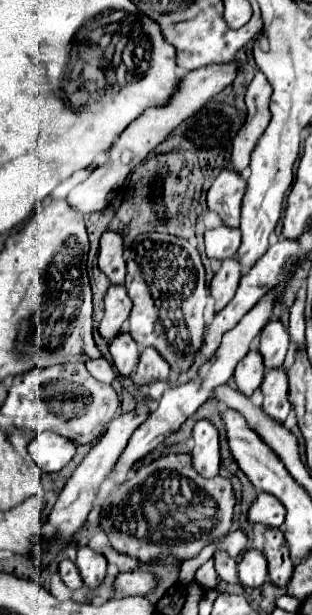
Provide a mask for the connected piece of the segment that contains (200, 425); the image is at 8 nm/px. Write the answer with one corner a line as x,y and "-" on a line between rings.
200,419
194,425
192,465
202,477
214,477
220,469
220,435
210,419

